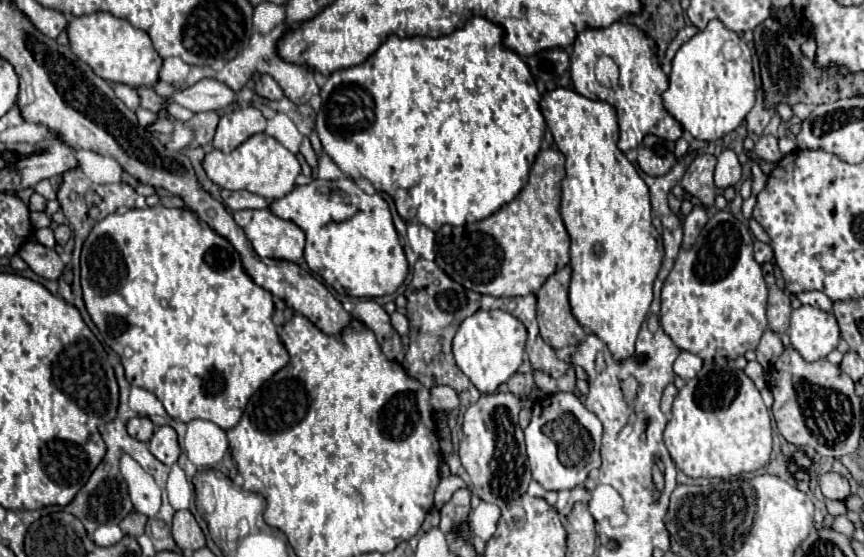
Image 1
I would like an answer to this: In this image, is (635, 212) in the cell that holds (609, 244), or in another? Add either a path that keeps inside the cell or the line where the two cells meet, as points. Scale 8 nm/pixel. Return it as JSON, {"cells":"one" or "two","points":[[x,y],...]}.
{"cells":"one","points":[[623,226]]}

